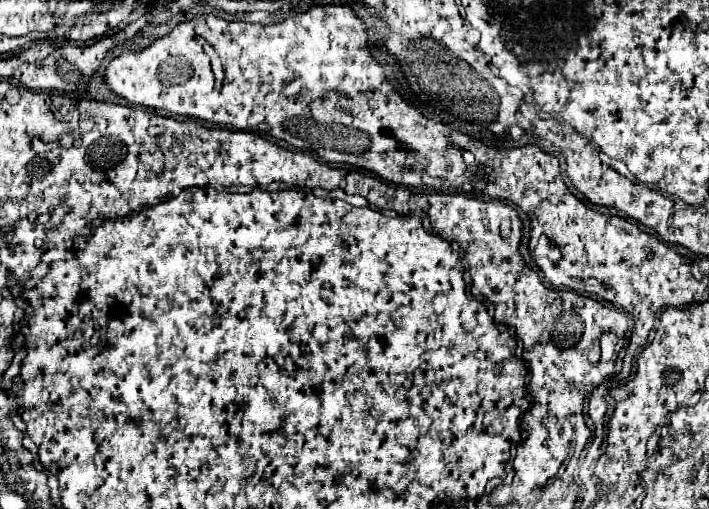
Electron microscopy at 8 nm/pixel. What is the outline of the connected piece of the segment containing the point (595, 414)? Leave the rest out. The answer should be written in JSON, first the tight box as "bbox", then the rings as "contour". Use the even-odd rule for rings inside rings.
{"bbox":[589,386,608,440],"contour":[[[597,386],[591,392],[589,398],[589,418],[595,424],[595,440],[603,438],[603,416],[606,416],[605,410],[608,409],[608,403],[605,404],[605,386]]]}

